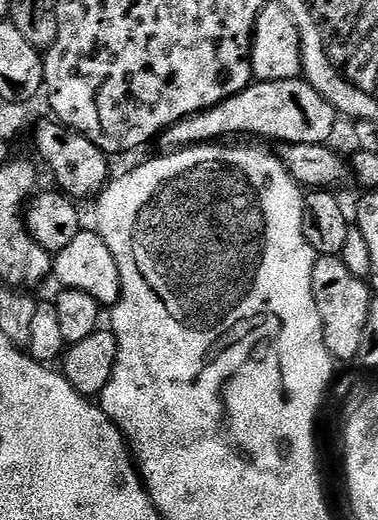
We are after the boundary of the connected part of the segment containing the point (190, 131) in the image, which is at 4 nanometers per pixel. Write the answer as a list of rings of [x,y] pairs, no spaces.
[[[304,78],[288,79],[287,81],[255,81],[249,87],[237,94],[233,94],[227,101],[220,102],[209,110],[200,111],[197,114],[181,118],[179,122],[173,123],[165,128],[159,136],[159,143],[165,147],[164,150],[173,151],[186,146],[203,145],[221,141],[229,135],[259,135],[267,139],[275,139],[274,142],[287,144],[326,144],[332,135],[337,118],[337,112],[329,102],[326,101],[318,91]]]

